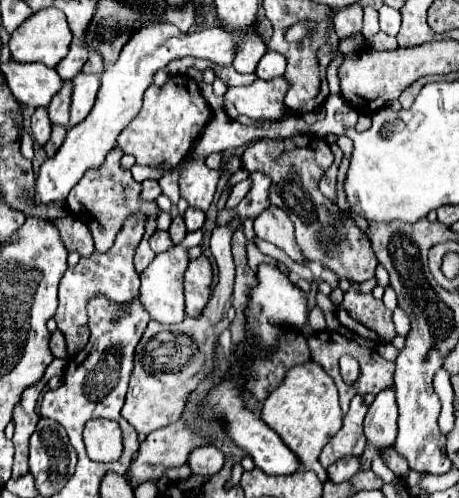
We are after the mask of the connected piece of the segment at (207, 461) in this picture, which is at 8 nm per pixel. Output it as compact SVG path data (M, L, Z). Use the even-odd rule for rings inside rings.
M215 446L195 448L189 456L189 466L193 474L201 474L201 476L217 474L223 468L223 464L225 464L225 454Z

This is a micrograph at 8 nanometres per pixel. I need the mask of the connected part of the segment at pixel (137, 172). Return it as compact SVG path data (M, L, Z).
M133 166L131 168L131 174L133 174L133 178L137 180L137 182L143 182L145 178L153 178L153 180L159 180L163 174L165 174L165 170L159 170L159 168L149 168L149 166Z

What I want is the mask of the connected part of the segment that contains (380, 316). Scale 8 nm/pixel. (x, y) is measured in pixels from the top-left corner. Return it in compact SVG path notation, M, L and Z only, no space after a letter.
M351 284L351 290L345 294L337 318L351 332L375 342L391 342L395 336L391 310L387 310L383 302L375 300L371 294L359 294L357 284Z

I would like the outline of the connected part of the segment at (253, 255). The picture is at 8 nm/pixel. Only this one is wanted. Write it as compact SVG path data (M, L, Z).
M247 242L247 260L249 260L249 266L251 266L253 270L257 270L257 266L259 266L261 262L271 262L271 258L265 256L265 254L261 254L253 242Z

